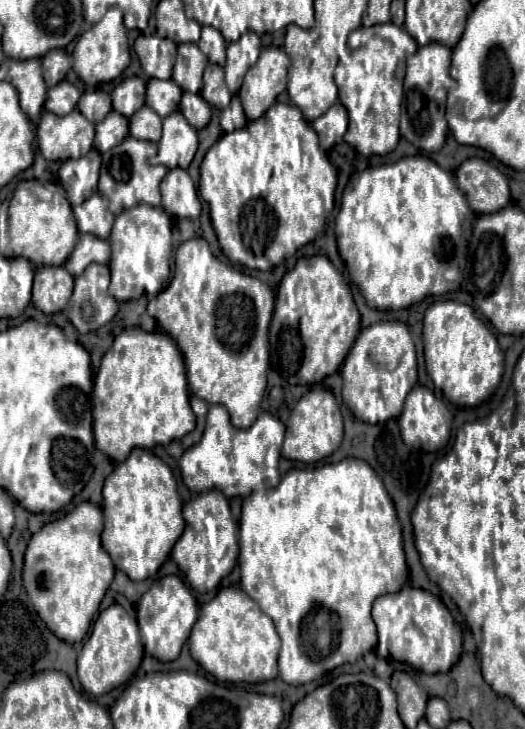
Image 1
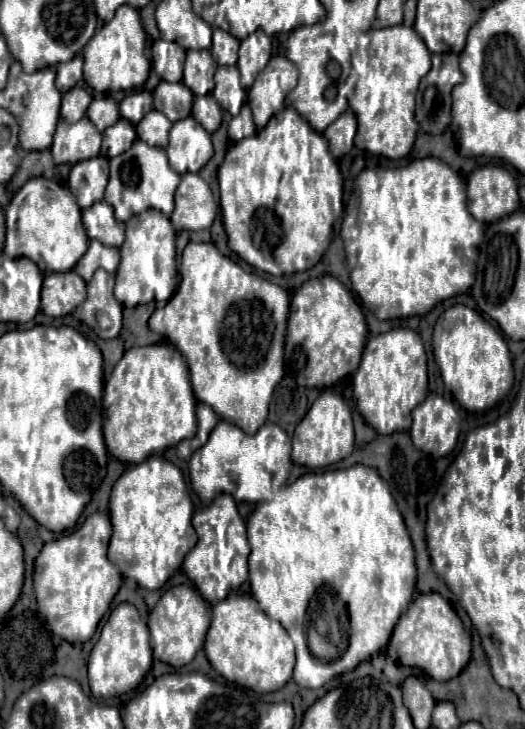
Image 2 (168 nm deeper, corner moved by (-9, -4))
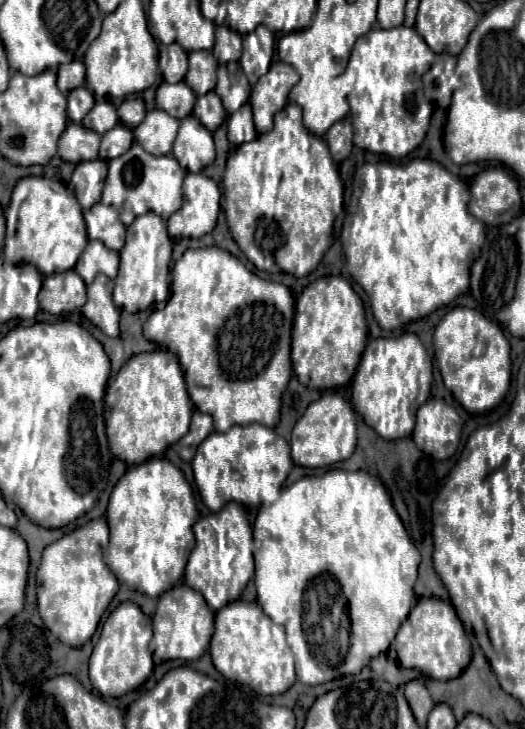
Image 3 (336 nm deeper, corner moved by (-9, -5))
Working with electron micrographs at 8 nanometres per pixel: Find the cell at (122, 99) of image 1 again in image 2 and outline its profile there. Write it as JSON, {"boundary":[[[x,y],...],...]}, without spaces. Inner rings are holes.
{"boundary":[[[135,91],[121,101],[121,117],[137,125],[145,113],[153,109],[153,97],[149,91]]]}

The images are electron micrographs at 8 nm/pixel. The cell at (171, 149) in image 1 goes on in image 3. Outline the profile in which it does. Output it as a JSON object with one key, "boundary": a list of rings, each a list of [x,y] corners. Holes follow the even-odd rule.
{"boundary":[[[187,116],[181,120],[181,128],[173,144],[173,156],[185,172],[201,172],[215,160],[213,134],[195,116]]]}

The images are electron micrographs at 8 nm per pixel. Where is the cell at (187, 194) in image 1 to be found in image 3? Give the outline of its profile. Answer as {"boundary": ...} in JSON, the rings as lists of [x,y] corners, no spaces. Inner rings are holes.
{"boundary":[[[203,172],[187,173],[183,181],[183,206],[167,220],[173,240],[201,238],[209,234],[219,216],[219,186]]]}

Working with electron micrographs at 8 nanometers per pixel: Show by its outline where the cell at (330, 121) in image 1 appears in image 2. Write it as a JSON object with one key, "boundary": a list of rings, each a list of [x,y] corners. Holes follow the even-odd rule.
{"boundary":[[[347,109],[335,123],[331,123],[323,135],[329,141],[329,149],[335,157],[343,157],[351,151],[353,147],[353,137],[355,137],[355,127],[357,119],[351,109]]]}

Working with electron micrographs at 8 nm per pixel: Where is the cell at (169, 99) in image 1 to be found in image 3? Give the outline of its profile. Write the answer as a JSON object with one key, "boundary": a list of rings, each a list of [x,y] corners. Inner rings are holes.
{"boundary":[[[163,82],[157,88],[155,100],[157,100],[157,108],[161,108],[161,110],[165,110],[171,116],[177,116],[181,120],[181,118],[191,114],[197,96],[193,94],[193,90],[185,82],[177,82],[177,84]]]}

